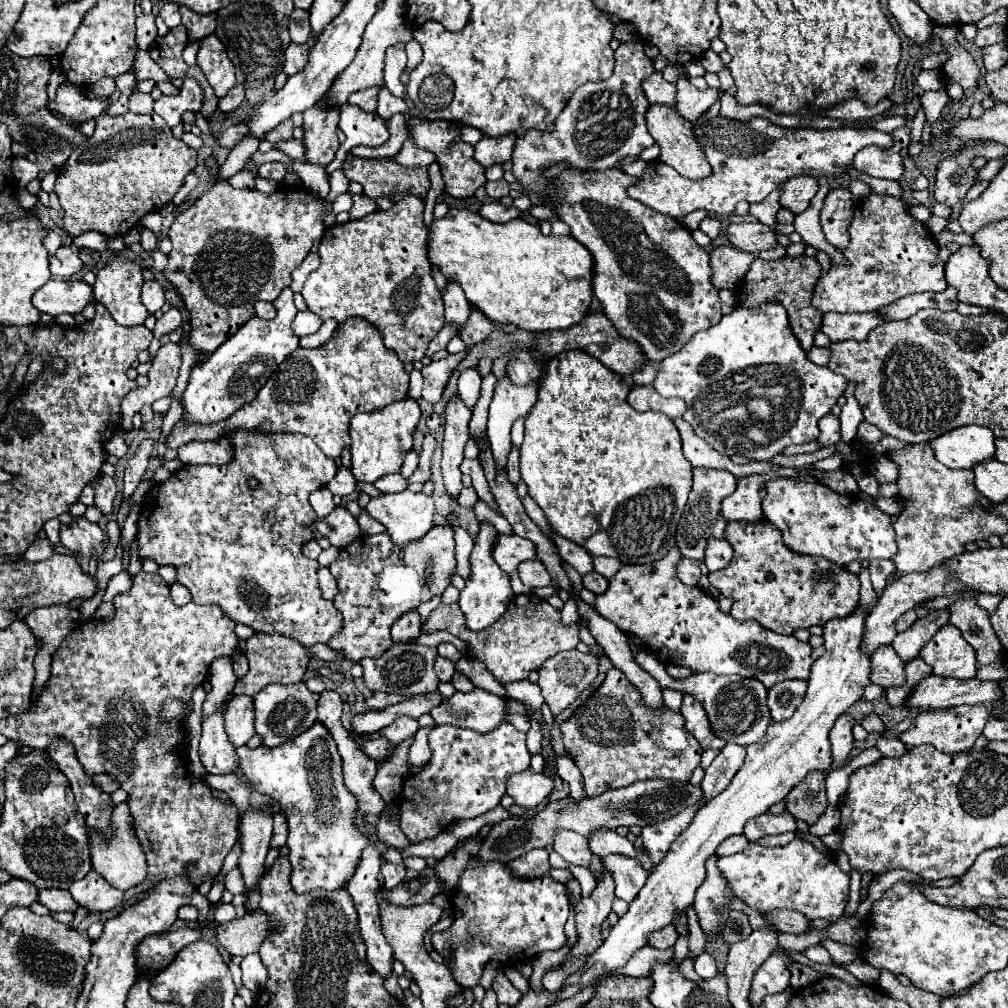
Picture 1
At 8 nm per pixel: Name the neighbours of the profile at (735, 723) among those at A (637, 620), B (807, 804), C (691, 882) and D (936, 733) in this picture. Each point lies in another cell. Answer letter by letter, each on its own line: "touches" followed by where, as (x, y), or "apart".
A: touches (735, 674)
B: apart
C: touches (760, 737)
D: apart

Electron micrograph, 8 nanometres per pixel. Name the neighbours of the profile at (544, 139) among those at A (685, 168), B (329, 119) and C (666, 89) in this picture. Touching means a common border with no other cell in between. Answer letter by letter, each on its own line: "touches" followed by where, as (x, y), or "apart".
A: touches (647, 126)
B: apart
C: touches (643, 89)

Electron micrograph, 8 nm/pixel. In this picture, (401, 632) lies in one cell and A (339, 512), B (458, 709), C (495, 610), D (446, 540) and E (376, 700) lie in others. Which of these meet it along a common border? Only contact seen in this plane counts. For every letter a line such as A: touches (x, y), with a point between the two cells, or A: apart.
A: apart
B: apart
C: apart
D: touches (395, 621)
E: apart

